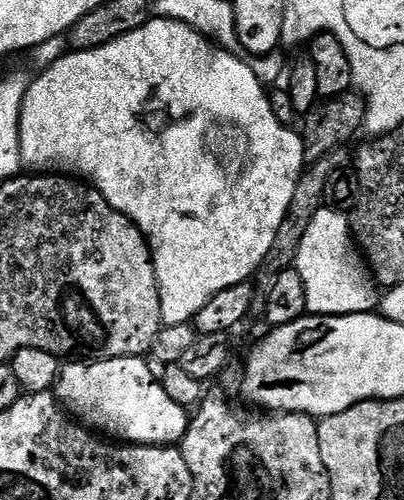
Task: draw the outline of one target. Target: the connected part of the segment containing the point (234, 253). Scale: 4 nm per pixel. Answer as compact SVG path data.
M152 18L144 26L87 52L71 51L60 57L57 62L45 69L42 76L35 75L30 81L30 88L22 100L22 110L18 118L18 154L27 169L38 174L48 174L56 169L80 177L90 187L99 192L114 209L128 217L146 236L150 254L154 258L154 273L160 294L162 323L189 324L194 315L202 309L204 302L220 290L228 290L237 284L247 283L250 275L262 267L272 242L276 242L276 230L288 214L288 202L292 202L292 190L302 177L307 163L306 150L302 147L302 138L293 127L282 124L272 114L272 106L267 89L264 87L253 67L241 60L241 55L220 48L206 39L194 28L175 20Z

